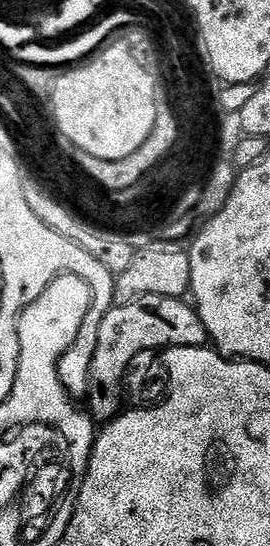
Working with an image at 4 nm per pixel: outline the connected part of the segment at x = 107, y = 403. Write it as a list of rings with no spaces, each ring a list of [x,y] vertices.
[[[145,297],[132,303],[121,303],[111,308],[105,317],[99,320],[99,331],[93,336],[93,365],[89,369],[89,385],[85,396],[86,410],[96,424],[106,425],[116,419],[125,407],[125,376],[129,361],[137,353],[166,349],[169,347],[201,347],[208,342],[207,330],[201,321],[199,312],[190,302],[169,297]]]

